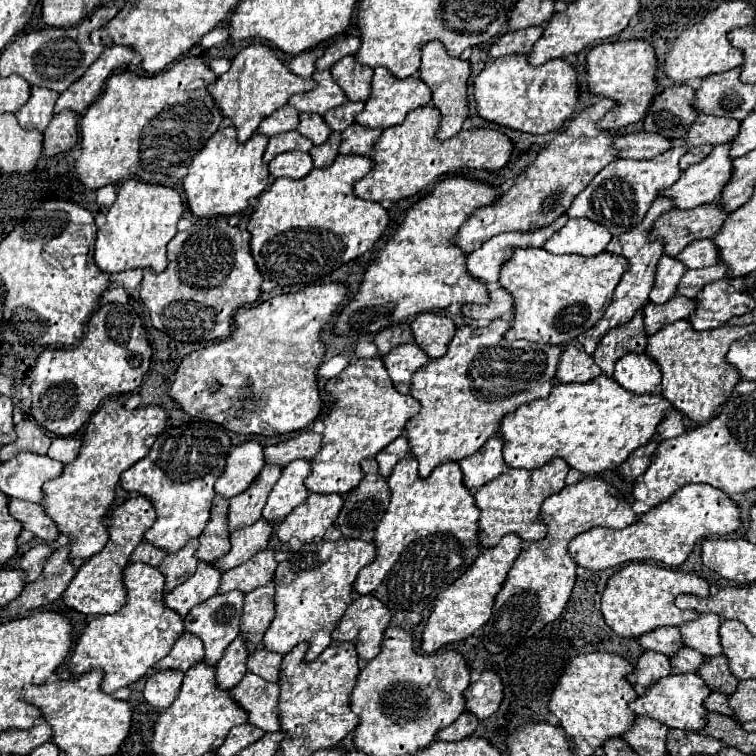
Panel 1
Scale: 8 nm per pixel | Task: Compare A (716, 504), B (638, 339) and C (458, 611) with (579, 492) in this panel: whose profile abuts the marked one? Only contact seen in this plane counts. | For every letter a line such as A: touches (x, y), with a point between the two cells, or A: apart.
A: touches (591, 529)
B: apart
C: touches (502, 588)

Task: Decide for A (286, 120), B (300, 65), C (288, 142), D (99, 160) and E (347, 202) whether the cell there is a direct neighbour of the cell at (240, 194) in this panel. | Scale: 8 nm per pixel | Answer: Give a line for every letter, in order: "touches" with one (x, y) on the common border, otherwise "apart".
A: touches (262, 133)
B: apart
C: touches (264, 152)
D: touches (204, 145)
E: touches (263, 191)

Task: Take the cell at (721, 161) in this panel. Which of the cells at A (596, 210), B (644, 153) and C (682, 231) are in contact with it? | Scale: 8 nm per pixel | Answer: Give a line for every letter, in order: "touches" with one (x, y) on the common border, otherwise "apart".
A: touches (673, 183)
B: apart
C: touches (696, 206)

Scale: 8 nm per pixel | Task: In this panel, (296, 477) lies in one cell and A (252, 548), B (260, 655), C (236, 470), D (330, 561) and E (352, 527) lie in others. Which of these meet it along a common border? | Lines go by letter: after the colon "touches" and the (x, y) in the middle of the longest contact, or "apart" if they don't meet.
A: touches (268, 520)
B: apart
C: apart
D: apart
E: apart

